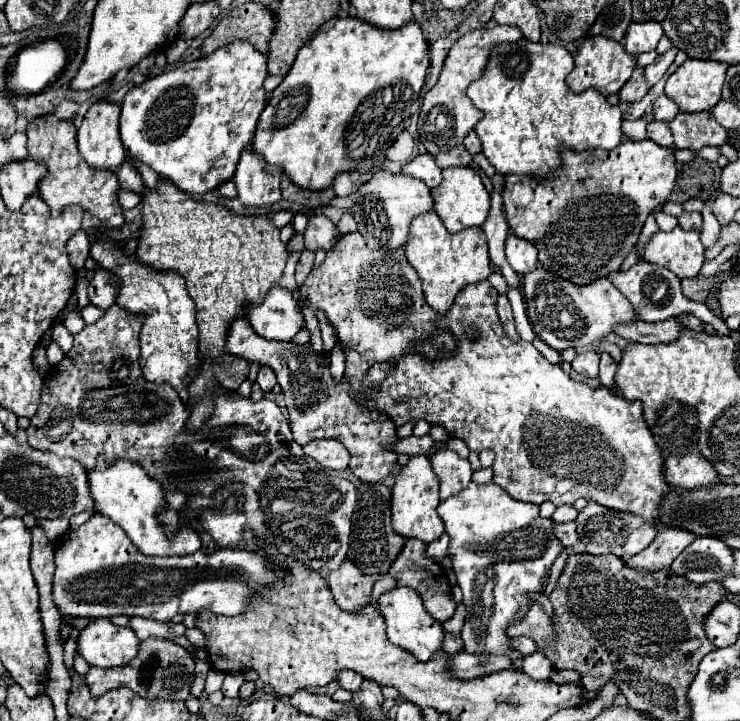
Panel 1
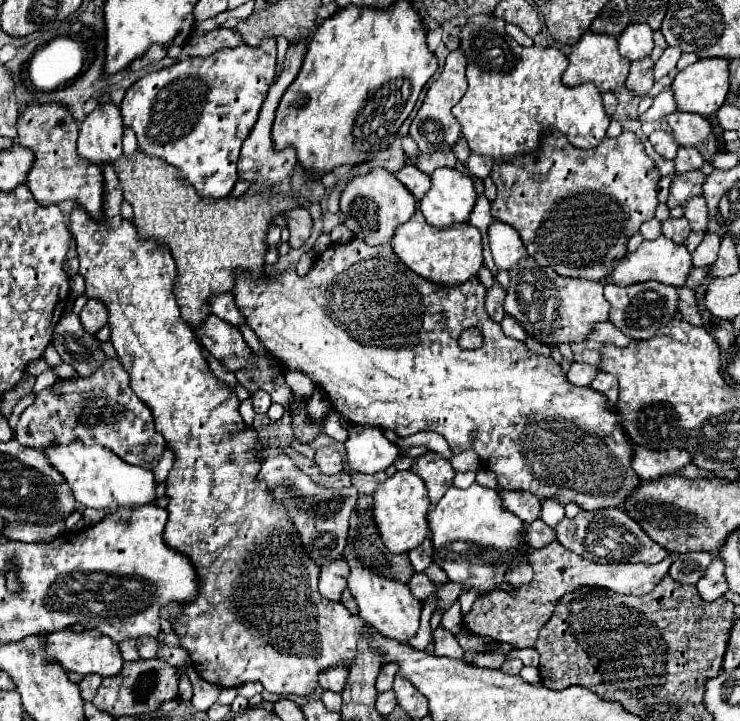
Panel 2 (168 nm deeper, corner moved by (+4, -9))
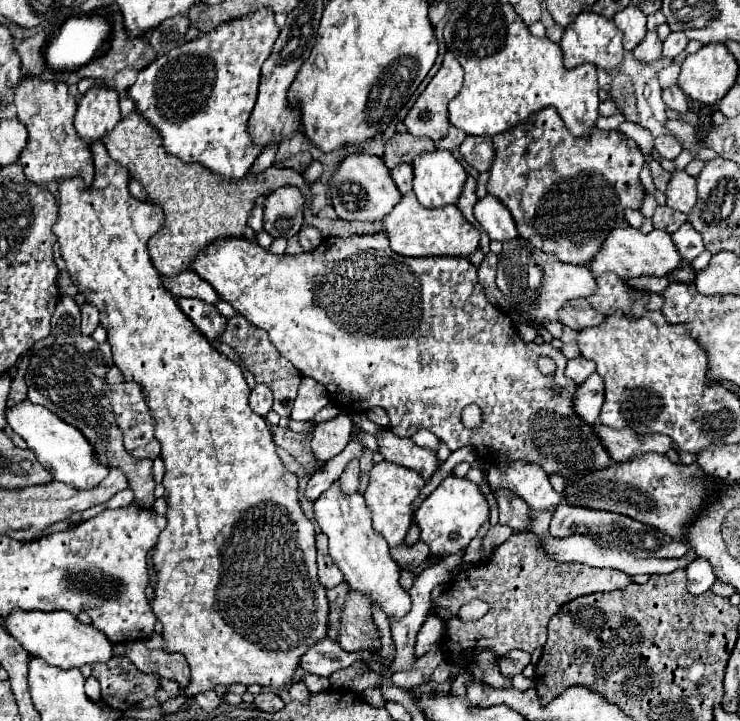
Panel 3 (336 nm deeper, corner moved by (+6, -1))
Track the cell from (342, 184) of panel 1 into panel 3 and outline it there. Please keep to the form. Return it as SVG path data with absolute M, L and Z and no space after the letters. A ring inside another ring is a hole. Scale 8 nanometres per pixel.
M311 161L311 165L303 171L303 179L307 181L307 185L311 185L315 181L319 181L321 173L323 173L323 165L319 161Z

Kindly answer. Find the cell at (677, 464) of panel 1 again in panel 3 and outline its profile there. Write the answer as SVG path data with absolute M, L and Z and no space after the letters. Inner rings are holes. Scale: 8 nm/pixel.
M605 425L593 427L601 445L615 463L629 461L643 453L667 453L671 449L671 439L665 435L641 435L633 429L611 429Z

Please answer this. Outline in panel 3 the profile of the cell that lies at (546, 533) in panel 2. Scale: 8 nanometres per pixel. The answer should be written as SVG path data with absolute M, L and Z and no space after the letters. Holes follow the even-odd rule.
M497 489L495 499L499 507L499 523L509 525L513 531L521 531L525 525L529 525L529 507L525 501L505 489Z

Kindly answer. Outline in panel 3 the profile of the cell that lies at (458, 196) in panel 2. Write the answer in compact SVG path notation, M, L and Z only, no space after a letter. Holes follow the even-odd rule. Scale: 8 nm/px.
M433 151L413 161L413 191L423 207L457 203L465 185L465 169L449 151Z

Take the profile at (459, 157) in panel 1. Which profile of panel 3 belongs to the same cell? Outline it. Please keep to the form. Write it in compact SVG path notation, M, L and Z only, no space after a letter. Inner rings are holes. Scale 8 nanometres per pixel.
M395 133L385 143L383 161L389 169L399 163L413 163L413 159L421 153L435 151L435 143L429 137L415 137L411 133Z

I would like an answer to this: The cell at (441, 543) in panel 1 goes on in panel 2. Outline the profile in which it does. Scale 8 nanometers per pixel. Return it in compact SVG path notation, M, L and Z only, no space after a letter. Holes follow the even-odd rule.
M425 539L419 547L415 547L409 553L409 559L411 559L411 565L413 565L415 571L425 571L433 563L433 543L431 543L431 539Z

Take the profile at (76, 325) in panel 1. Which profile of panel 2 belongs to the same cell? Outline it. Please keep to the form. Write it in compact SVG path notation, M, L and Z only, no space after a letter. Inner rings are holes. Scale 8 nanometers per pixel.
M75 313L65 315L55 325L53 343L55 343L55 349L61 355L61 359L65 363L71 363L75 367L77 375L81 375L81 377L87 373L93 373L105 355L99 349L95 337L83 329L81 319Z

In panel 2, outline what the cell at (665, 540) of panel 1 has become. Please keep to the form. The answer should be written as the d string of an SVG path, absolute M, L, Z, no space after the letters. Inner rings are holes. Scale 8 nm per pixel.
M551 543L543 549L533 549L529 555L529 563L535 573L533 581L529 585L521 585L517 589L517 597L511 597L505 591L499 591L499 593L491 593L491 605L487 605L487 601L473 603L473 609L463 619L465 627L471 633L487 635L499 643L501 641L511 643L517 649L535 647L539 629L549 621L553 613L553 605L559 601L559 597L563 597L563 593L569 593L571 589L577 589L583 585L597 585L597 587L605 587L625 595L645 595L657 585L657 581L661 581L667 575L673 563L673 555L667 555L663 561L655 565L643 565L643 563L597 565L571 553L559 543Z

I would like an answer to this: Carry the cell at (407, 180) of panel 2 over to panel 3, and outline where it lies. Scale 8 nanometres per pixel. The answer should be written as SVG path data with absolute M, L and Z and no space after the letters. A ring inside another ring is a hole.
M409 163L397 165L397 167L391 171L391 177L393 177L397 189L399 189L403 195L413 189L413 185L411 185L411 183L413 183L413 167L411 167Z

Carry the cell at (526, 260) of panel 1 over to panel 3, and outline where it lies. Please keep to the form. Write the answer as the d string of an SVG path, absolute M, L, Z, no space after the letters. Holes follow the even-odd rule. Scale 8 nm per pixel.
M487 195L475 203L475 219L487 231L487 235L495 241L509 241L517 237L515 221L505 205L493 195Z

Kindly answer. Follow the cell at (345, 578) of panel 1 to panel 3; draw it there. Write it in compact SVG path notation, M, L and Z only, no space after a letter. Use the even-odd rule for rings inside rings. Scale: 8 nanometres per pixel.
M323 533L317 535L317 565L319 565L319 581L325 589L337 587L343 581L343 573L337 569L333 559L327 553L327 537Z

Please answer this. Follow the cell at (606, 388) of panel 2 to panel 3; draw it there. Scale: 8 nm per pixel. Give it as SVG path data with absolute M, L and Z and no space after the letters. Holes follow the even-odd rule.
M593 373L585 383L581 383L573 397L573 409L587 425L595 425L603 405L603 385L597 373Z

